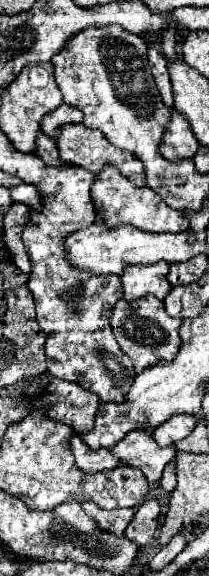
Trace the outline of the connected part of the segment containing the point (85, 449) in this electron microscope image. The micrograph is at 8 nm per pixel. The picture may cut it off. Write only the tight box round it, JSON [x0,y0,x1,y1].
[72,435,124,473]

